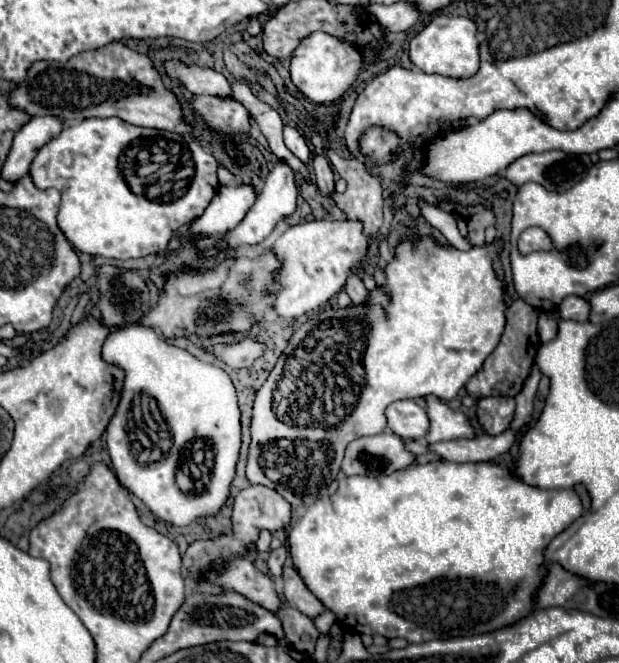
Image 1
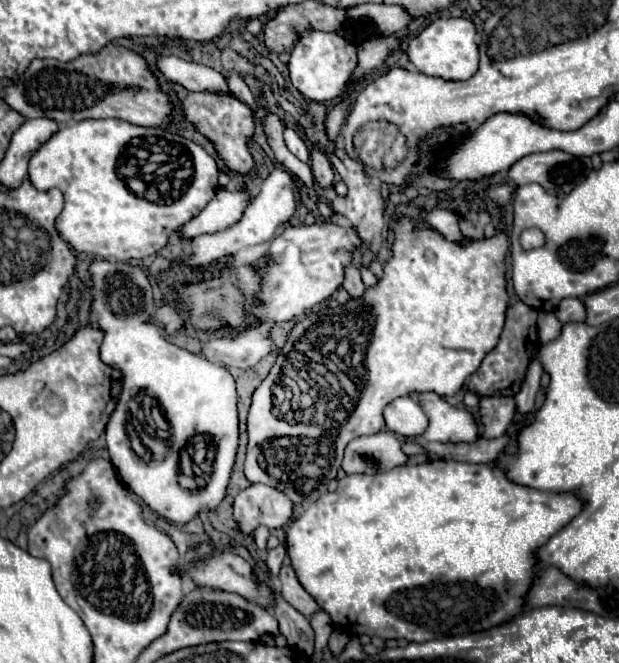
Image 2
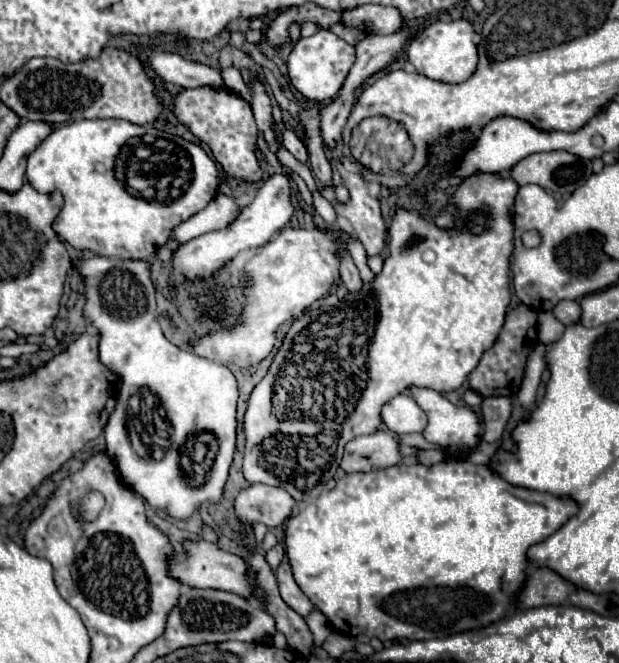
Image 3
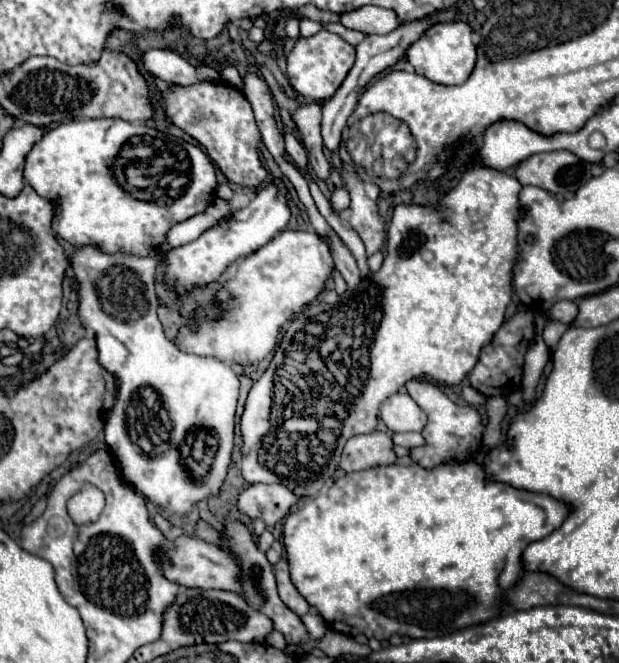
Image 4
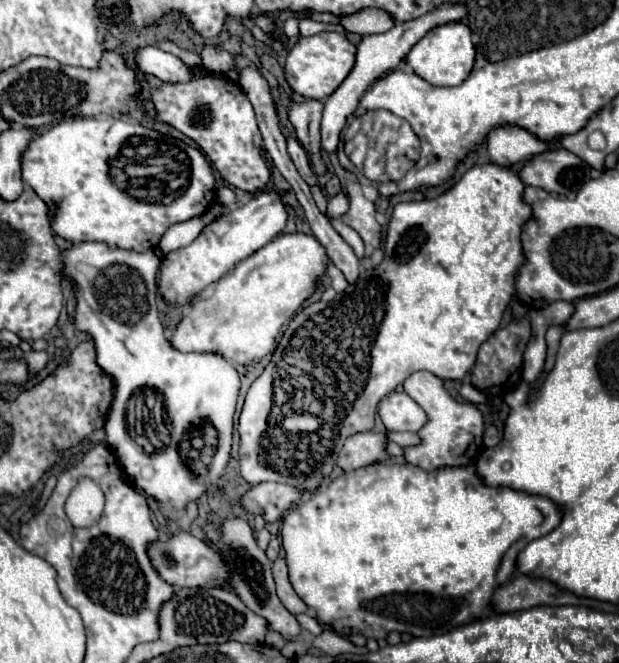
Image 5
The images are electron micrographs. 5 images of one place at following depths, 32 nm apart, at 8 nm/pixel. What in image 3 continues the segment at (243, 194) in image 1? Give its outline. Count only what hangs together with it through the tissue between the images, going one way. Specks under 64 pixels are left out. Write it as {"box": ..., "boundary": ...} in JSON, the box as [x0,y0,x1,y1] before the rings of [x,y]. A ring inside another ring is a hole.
{"box":[172,194,242,244],"boundary":[[[218,194],[202,212],[192,216],[192,220],[186,220],[184,224],[180,224],[180,228],[176,228],[172,236],[176,242],[184,244],[200,234],[230,226],[240,216],[240,212],[242,212],[242,206],[232,194]]]}

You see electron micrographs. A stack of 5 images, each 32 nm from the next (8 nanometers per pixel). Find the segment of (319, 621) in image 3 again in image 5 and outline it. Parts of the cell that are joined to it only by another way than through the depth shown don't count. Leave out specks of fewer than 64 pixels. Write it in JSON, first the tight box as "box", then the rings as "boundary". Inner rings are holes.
{"box":[296,610,322,636],"boundary":[[[308,610],[306,614],[300,614],[296,618],[298,618],[300,626],[306,628],[310,634],[314,634],[314,636],[320,636],[322,634],[322,624],[318,622],[318,618],[316,618],[316,614],[312,610]]]}

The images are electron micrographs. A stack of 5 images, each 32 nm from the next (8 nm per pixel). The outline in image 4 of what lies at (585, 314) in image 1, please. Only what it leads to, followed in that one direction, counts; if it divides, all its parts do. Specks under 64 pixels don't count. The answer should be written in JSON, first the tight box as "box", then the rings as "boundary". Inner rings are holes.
{"box":[548,300,578,324],"boundary":[[[560,300],[548,310],[548,314],[550,314],[550,318],[554,318],[554,320],[558,320],[562,324],[572,324],[576,320],[576,316],[578,316],[578,306],[576,306],[576,302]]]}

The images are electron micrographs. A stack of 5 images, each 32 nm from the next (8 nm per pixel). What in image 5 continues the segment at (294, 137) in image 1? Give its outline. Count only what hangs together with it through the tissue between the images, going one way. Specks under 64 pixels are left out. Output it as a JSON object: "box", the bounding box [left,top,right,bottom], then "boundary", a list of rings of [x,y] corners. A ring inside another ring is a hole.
{"box":[286,138,318,186],"boundary":[[[288,138],[286,144],[288,144],[288,154],[290,154],[294,166],[298,168],[298,172],[304,176],[304,180],[306,180],[310,186],[312,186],[312,184],[318,184],[318,180],[316,180],[316,176],[314,176],[314,172],[312,172],[312,168],[310,168],[308,156],[306,156],[304,148],[300,146],[300,142],[298,142],[296,138]]]}

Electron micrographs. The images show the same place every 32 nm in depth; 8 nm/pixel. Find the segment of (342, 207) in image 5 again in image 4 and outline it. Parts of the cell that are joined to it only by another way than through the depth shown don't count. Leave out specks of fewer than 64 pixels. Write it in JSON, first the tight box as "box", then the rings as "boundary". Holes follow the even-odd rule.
{"box":[332,186,350,212],"boundary":[[[340,186],[340,188],[336,188],[334,190],[334,194],[332,194],[332,208],[334,208],[334,212],[338,212],[338,210],[342,210],[342,208],[346,208],[348,204],[350,204],[350,194],[348,194],[348,190],[344,188],[344,186]]]}

